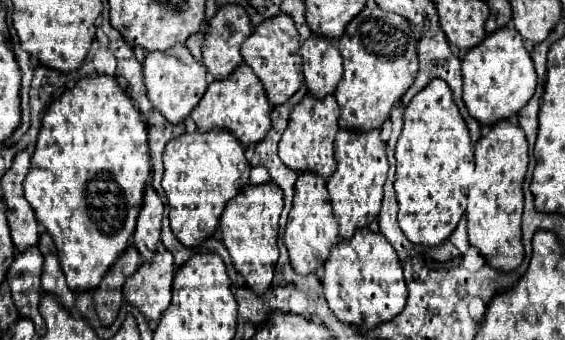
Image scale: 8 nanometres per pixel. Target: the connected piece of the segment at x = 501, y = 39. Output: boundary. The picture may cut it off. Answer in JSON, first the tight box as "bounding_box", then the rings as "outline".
{"bounding_box":[461,26,537,124],"outline":[[[505,26],[487,34],[481,44],[471,48],[461,62],[463,72],[463,102],[469,114],[483,122],[495,124],[517,114],[533,96],[537,76],[529,52],[523,46],[523,38],[513,26]]]}

